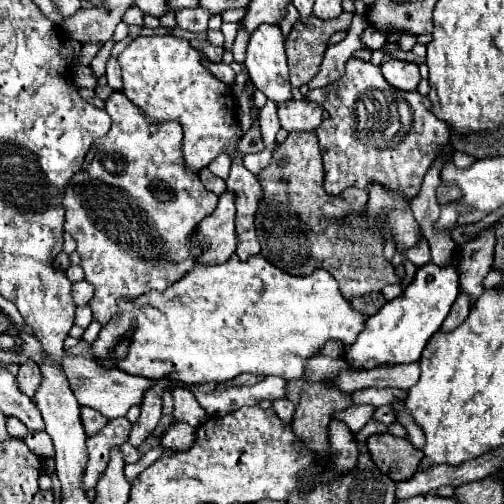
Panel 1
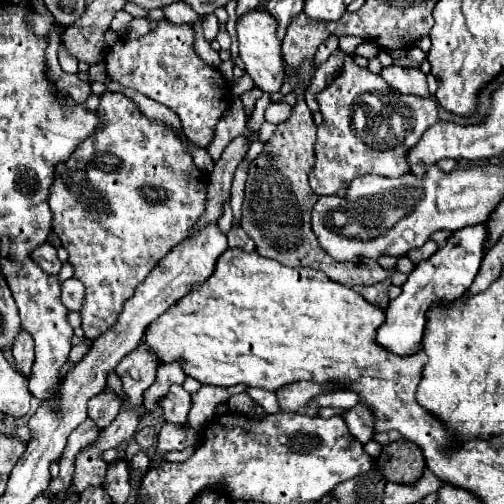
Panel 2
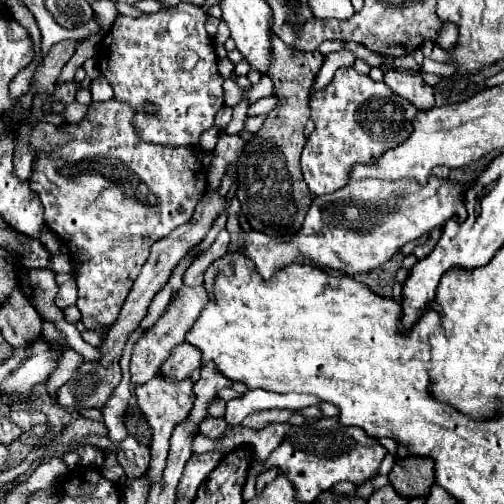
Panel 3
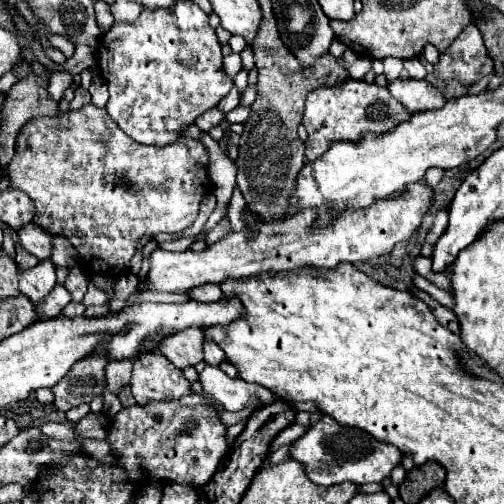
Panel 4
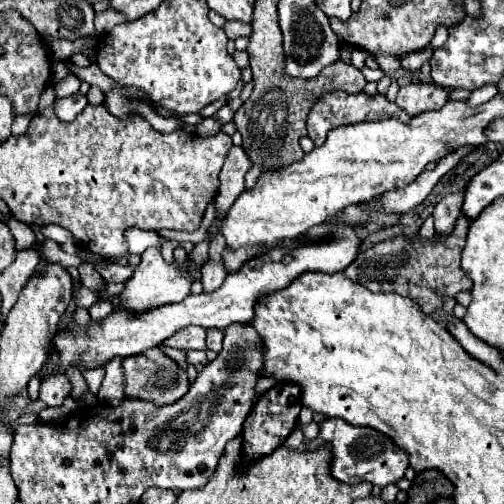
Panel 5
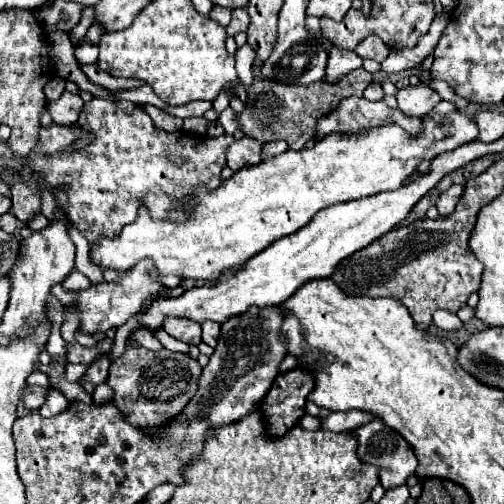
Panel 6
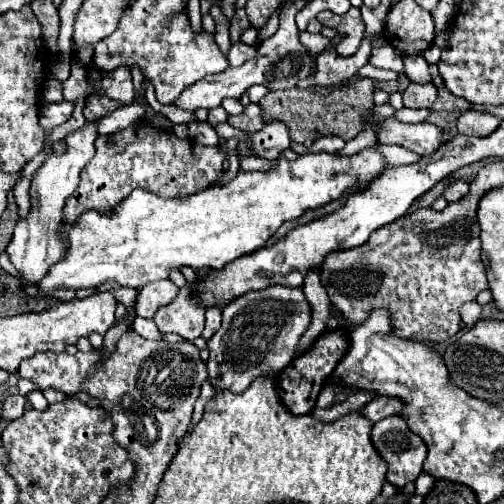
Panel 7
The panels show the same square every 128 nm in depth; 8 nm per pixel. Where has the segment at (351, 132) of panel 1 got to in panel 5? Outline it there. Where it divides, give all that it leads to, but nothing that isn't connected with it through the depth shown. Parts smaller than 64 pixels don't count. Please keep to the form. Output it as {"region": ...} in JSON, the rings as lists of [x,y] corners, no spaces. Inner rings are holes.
{"region":[[[330,92],[328,96],[320,98],[314,108],[308,114],[308,136],[312,138],[312,142],[316,146],[322,146],[326,140],[326,132],[342,126],[342,124],[358,124],[358,122],[376,122],[376,120],[386,120],[388,118],[396,118],[404,124],[408,124],[410,116],[400,110],[395,102],[388,102],[384,94],[376,94],[376,96],[368,96],[366,92],[360,94],[348,94],[348,92]]]}

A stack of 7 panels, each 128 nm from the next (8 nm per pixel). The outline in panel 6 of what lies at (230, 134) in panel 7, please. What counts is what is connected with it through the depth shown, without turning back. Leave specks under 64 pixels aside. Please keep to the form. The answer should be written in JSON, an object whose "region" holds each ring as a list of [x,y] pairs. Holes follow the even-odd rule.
{"region":[[[98,64],[82,66],[82,72],[90,78],[90,82],[94,82],[94,84],[98,84],[98,86],[102,86],[102,88],[108,88],[108,90],[134,90],[134,88],[144,86],[144,82],[142,82],[142,80],[110,76],[110,74],[102,72],[102,70],[98,68]]]}

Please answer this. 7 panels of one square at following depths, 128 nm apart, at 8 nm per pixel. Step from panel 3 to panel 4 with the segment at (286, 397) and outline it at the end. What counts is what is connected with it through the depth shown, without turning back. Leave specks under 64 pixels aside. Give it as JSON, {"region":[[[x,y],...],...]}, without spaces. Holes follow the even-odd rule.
{"region":[[[210,364],[202,370],[202,382],[200,384],[202,384],[206,394],[220,400],[224,404],[224,410],[230,410],[230,412],[242,410],[254,396],[260,398],[258,406],[268,404],[276,398],[264,386],[248,384],[240,378],[228,378],[220,368],[212,368]]]}

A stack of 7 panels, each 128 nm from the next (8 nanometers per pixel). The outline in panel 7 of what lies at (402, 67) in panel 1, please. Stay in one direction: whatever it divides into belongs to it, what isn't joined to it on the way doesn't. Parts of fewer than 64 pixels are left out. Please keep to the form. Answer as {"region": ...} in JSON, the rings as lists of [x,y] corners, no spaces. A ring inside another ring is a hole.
{"region":[[[432,82],[426,84],[410,84],[404,90],[404,106],[406,108],[430,108],[436,100],[436,86]]]}

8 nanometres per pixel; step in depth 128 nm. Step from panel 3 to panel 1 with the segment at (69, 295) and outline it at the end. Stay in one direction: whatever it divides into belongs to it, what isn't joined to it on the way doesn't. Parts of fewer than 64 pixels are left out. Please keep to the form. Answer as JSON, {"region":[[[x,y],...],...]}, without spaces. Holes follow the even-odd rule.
{"region":[[[74,282],[72,284],[72,300],[76,306],[86,306],[88,300],[92,298],[94,294],[94,288],[88,284],[88,282]]]}

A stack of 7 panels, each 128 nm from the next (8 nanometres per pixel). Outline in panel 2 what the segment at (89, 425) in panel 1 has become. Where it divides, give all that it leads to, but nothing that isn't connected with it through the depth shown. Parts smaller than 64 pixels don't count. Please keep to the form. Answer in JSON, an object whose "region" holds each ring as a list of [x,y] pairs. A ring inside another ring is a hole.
{"region":[[[104,388],[104,392],[92,396],[90,400],[90,418],[98,424],[98,428],[106,428],[116,418],[120,404],[122,404],[120,396]]]}

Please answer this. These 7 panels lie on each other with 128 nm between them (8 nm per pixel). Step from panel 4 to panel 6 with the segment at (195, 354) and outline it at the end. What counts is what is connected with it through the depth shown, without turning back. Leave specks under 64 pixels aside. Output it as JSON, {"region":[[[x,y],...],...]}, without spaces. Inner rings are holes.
{"region":[[[180,318],[164,320],[164,330],[170,336],[174,336],[176,340],[182,340],[186,344],[200,344],[202,342],[202,338],[200,338],[202,328],[194,320],[180,320]]]}

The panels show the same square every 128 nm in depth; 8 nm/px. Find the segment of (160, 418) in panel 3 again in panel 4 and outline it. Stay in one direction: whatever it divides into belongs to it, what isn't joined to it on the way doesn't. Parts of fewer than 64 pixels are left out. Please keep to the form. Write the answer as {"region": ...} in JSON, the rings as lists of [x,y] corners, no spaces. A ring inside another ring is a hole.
{"region":[[[146,352],[134,360],[130,388],[138,404],[146,404],[148,400],[176,400],[190,394],[190,382],[182,376],[182,370],[168,362],[160,352]]]}

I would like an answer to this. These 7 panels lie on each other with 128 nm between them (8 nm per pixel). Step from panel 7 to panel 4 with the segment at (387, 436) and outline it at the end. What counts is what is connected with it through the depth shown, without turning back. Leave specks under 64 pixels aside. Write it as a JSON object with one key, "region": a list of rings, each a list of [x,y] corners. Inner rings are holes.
{"region":[[[322,416],[300,440],[296,440],[290,448],[290,456],[300,460],[306,466],[306,474],[310,480],[316,480],[320,486],[334,486],[342,482],[368,484],[382,482],[390,478],[392,470],[402,464],[402,454],[398,448],[368,436],[368,432],[360,432],[358,428],[344,428],[336,424],[330,416]]]}

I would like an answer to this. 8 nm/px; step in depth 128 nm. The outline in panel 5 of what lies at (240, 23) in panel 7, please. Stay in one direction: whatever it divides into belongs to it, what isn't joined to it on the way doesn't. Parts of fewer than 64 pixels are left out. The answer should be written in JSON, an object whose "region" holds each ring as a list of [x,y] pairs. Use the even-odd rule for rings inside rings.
{"region":[[[228,20],[226,24],[224,24],[224,32],[226,32],[226,36],[230,38],[230,40],[236,40],[236,38],[240,38],[240,36],[250,36],[250,24],[240,24],[238,20]]]}

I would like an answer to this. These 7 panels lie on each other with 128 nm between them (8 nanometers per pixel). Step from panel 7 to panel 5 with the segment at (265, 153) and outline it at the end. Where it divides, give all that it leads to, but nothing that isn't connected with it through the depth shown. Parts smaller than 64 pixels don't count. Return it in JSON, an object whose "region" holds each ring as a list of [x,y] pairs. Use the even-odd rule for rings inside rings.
{"region":[[[234,146],[228,152],[224,168],[220,172],[220,190],[218,190],[218,198],[216,198],[216,212],[222,214],[232,206],[232,202],[244,188],[244,176],[250,168],[252,168],[252,164],[250,164],[244,148]]]}

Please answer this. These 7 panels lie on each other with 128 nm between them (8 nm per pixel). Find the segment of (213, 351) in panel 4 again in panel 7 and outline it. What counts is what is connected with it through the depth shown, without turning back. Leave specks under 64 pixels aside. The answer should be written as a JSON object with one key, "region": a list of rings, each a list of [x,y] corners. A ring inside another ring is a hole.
{"region":[[[208,308],[206,310],[206,328],[204,328],[202,336],[206,340],[210,340],[212,334],[220,328],[220,324],[222,324],[222,310],[220,308]]]}

